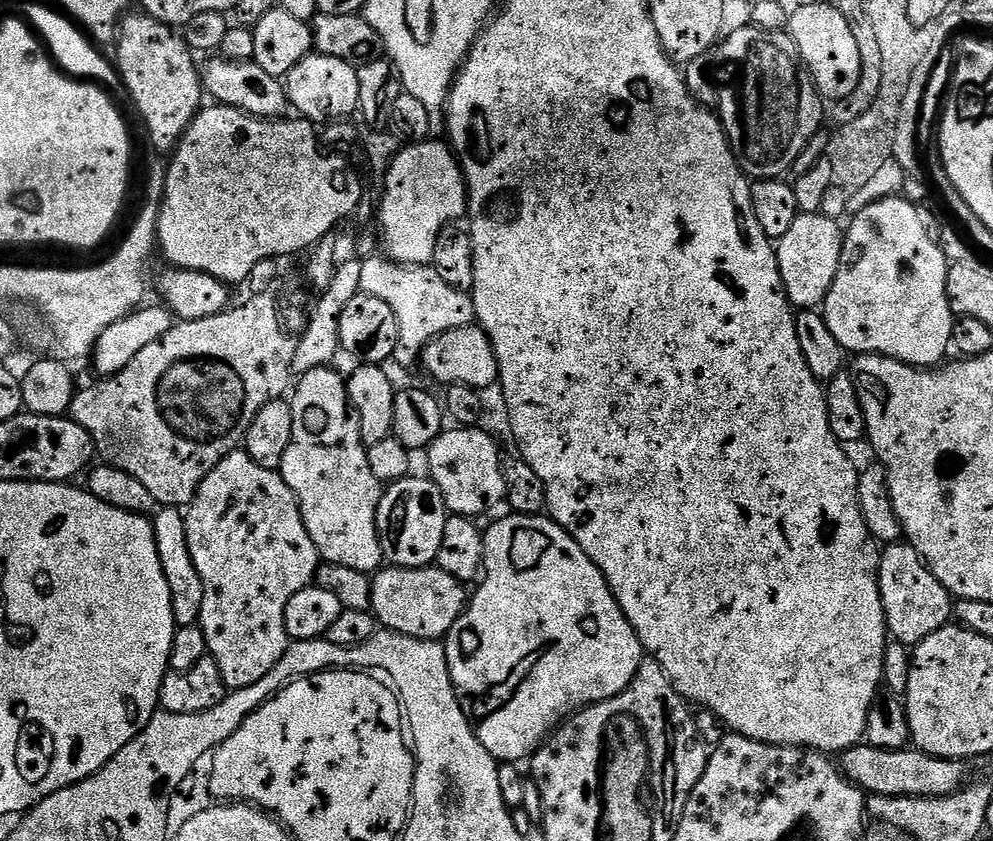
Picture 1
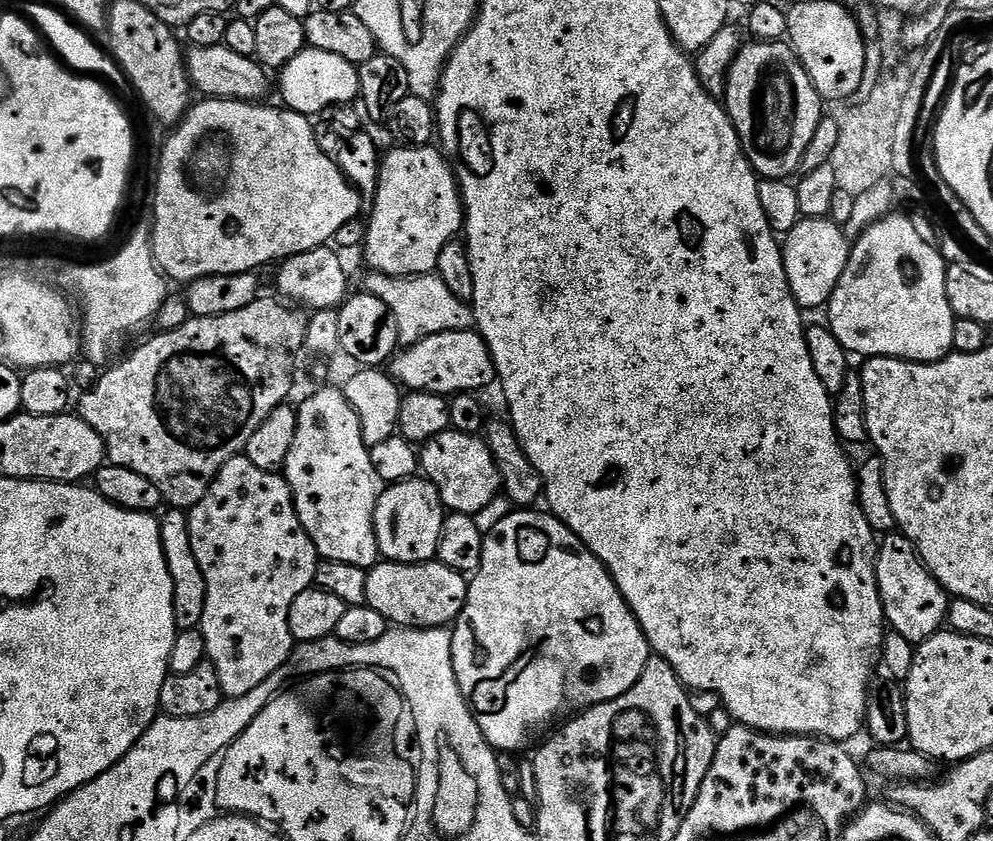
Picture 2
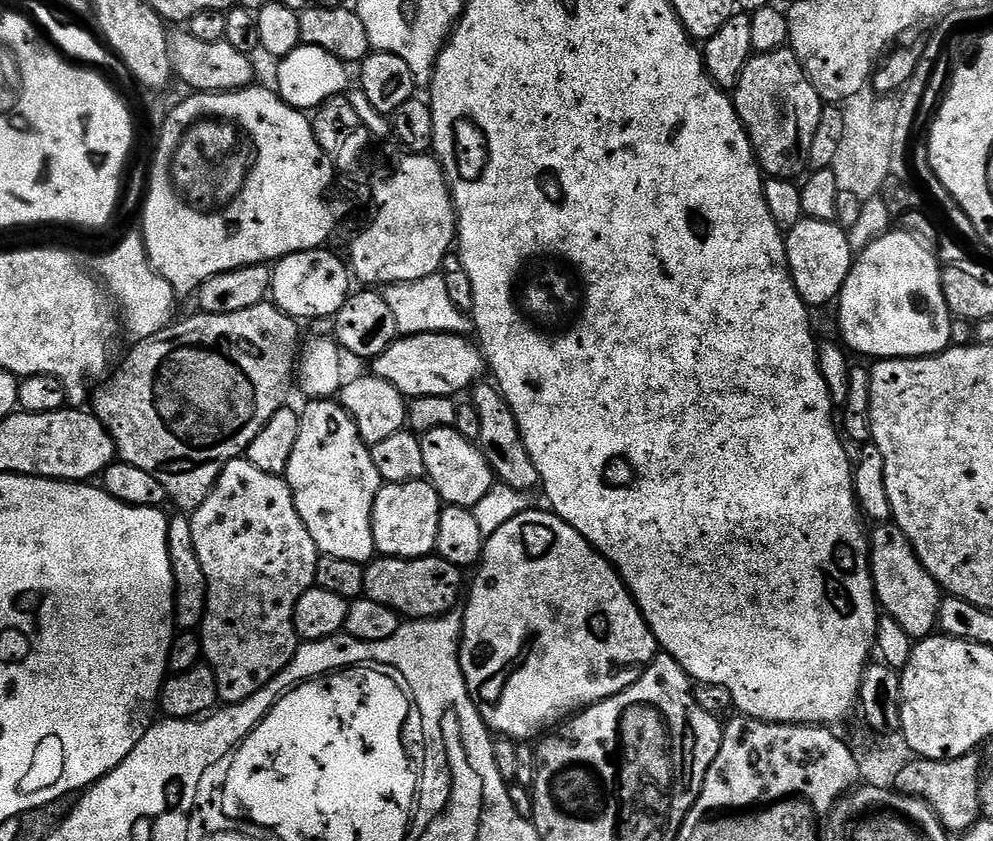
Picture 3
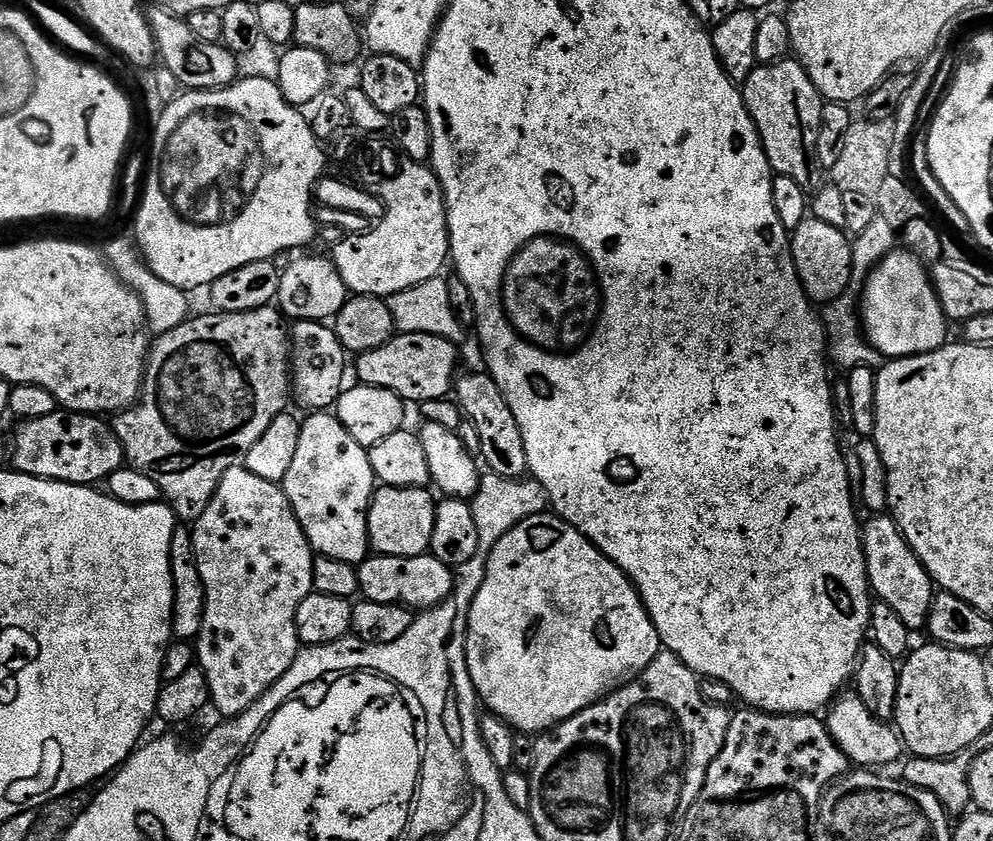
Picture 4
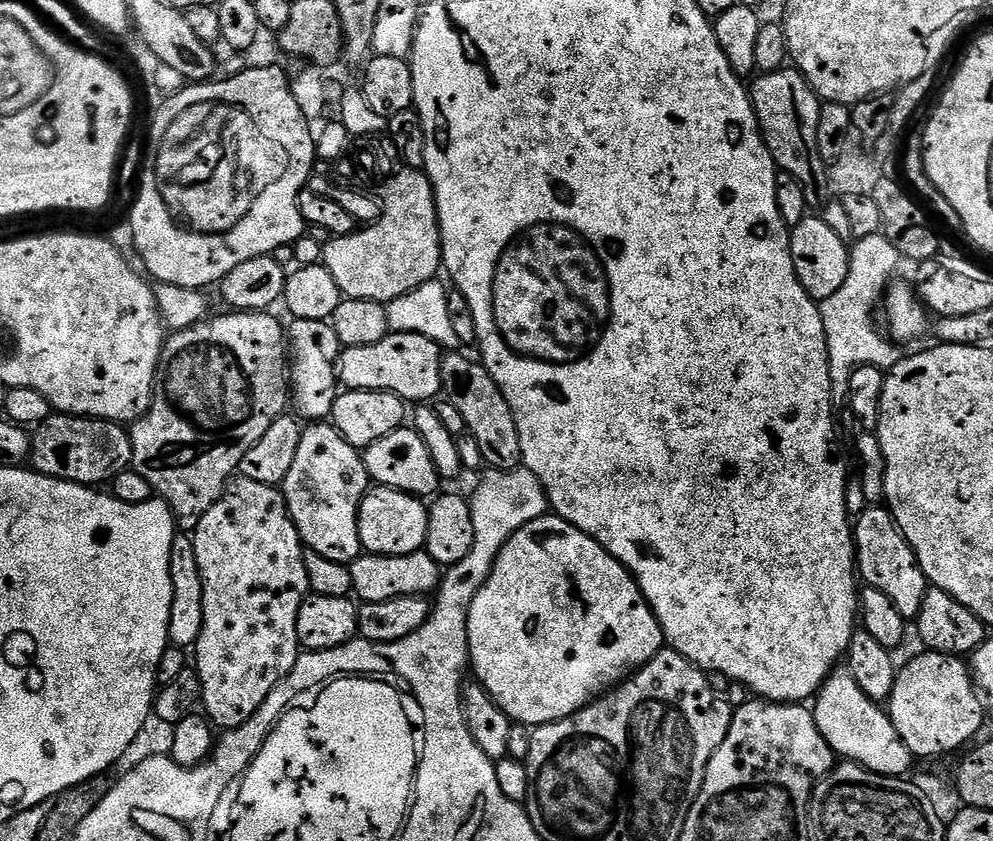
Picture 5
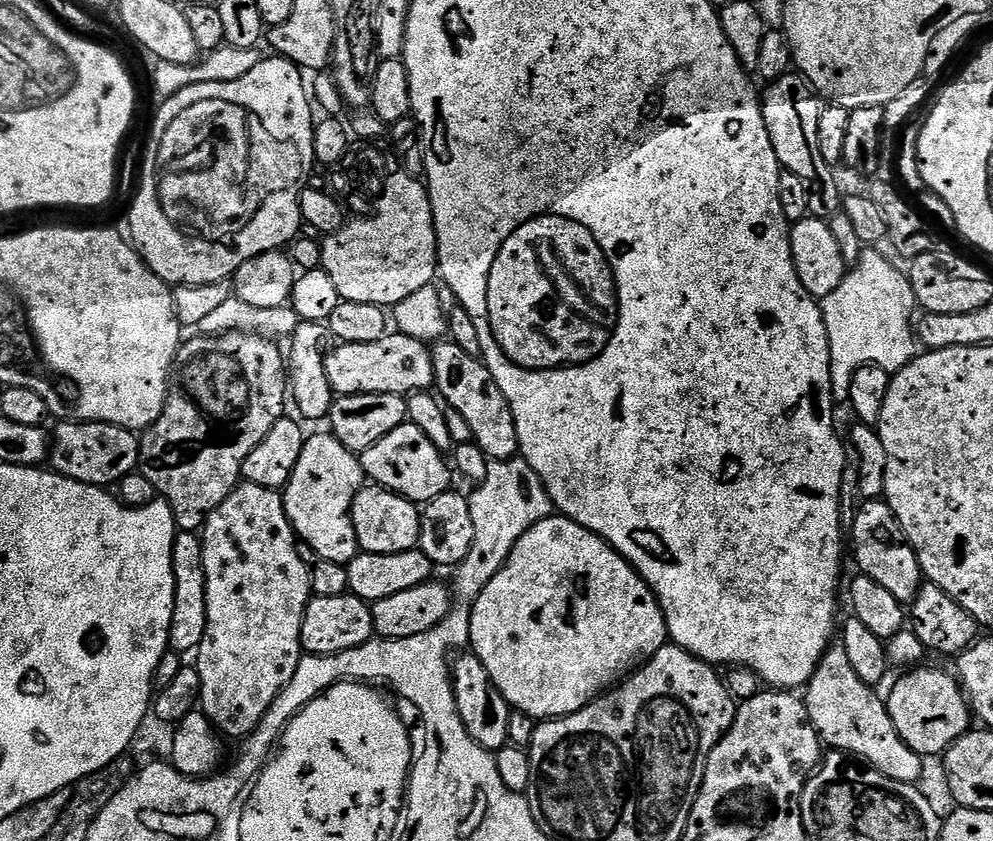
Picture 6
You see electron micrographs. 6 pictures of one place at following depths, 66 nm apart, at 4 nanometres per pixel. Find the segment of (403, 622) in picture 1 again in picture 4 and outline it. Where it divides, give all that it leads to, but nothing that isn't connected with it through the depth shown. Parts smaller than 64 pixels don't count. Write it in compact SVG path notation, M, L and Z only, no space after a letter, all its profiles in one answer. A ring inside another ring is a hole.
M379 554L369 555L358 566L360 573L359 595L370 602L386 602L387 604L403 604L404 607L413 610L427 610L438 606L450 594L452 589L453 569L446 566L446 562L438 562L430 554L423 556L382 556Z

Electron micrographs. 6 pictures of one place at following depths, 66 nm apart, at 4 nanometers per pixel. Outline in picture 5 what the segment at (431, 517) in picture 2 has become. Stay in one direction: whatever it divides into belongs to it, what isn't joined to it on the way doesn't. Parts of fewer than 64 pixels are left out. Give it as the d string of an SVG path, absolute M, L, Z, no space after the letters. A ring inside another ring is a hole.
M383 486L373 487L360 503L358 534L360 546L373 556L401 556L424 548L429 505L421 497Z

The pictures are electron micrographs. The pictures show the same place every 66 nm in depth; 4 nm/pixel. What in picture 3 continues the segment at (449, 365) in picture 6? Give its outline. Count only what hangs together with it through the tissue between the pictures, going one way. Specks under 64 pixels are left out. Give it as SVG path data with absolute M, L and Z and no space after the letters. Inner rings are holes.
M480 382L471 389L470 404L478 412L479 425L481 427L478 441L486 462L490 462L490 470L493 477L499 483L510 486L519 492L531 493L532 488L541 487L540 475L526 450L526 442L522 442L522 434L518 430L518 422L514 418L512 409L504 401L504 395L492 382Z

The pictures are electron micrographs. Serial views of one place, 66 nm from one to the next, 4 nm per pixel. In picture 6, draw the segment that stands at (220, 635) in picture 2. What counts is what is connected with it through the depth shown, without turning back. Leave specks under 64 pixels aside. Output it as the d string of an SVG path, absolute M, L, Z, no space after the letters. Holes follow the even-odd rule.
M247 482L241 483L228 495L226 502L222 502L222 506L218 506L208 513L202 525L202 543L204 546L204 569L206 570L206 634L194 653L194 659L196 659L194 666L198 670L198 678L202 678L199 707L211 720L213 727L223 733L225 737L247 738L258 726L258 722L262 722L262 714L266 714L266 710L270 710L270 702L280 699L290 678L294 678L294 670L298 670L300 665L302 618L306 614L309 600L313 597L310 574L306 562L302 562L296 549L298 537L293 532L292 524L288 520L283 495L275 488L254 486Z

